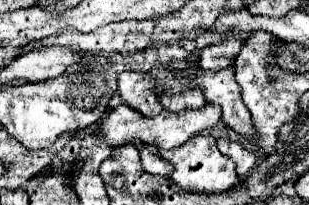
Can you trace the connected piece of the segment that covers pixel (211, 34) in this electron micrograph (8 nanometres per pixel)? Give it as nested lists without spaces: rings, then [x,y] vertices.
[[[213,29],[211,31],[203,31],[197,39],[195,39],[195,55],[199,55],[199,51],[203,49],[203,45],[213,45],[213,43],[219,43],[221,41],[221,35],[215,33]]]

